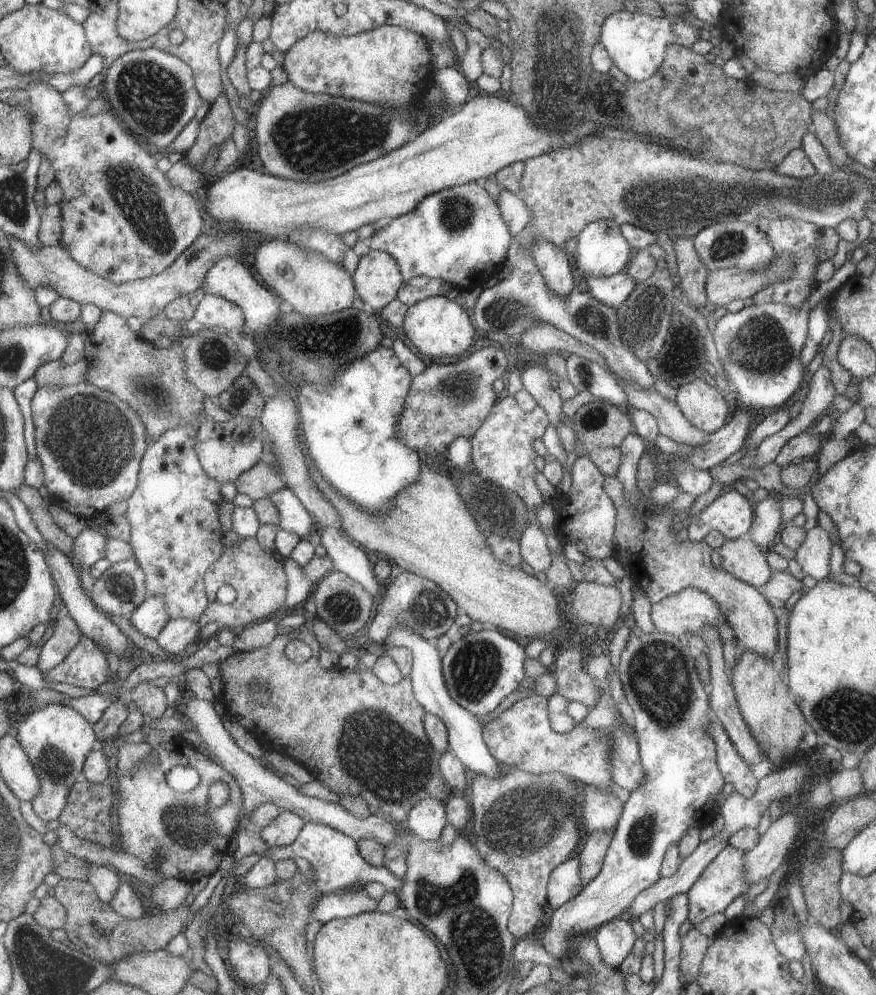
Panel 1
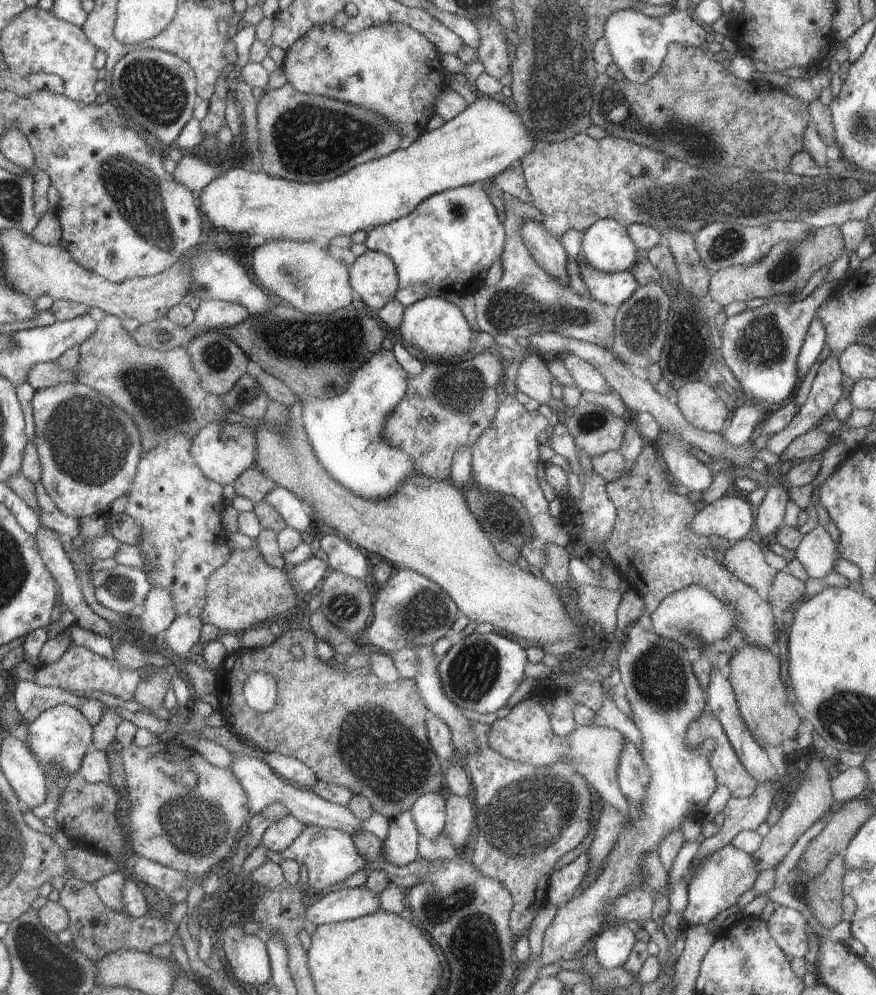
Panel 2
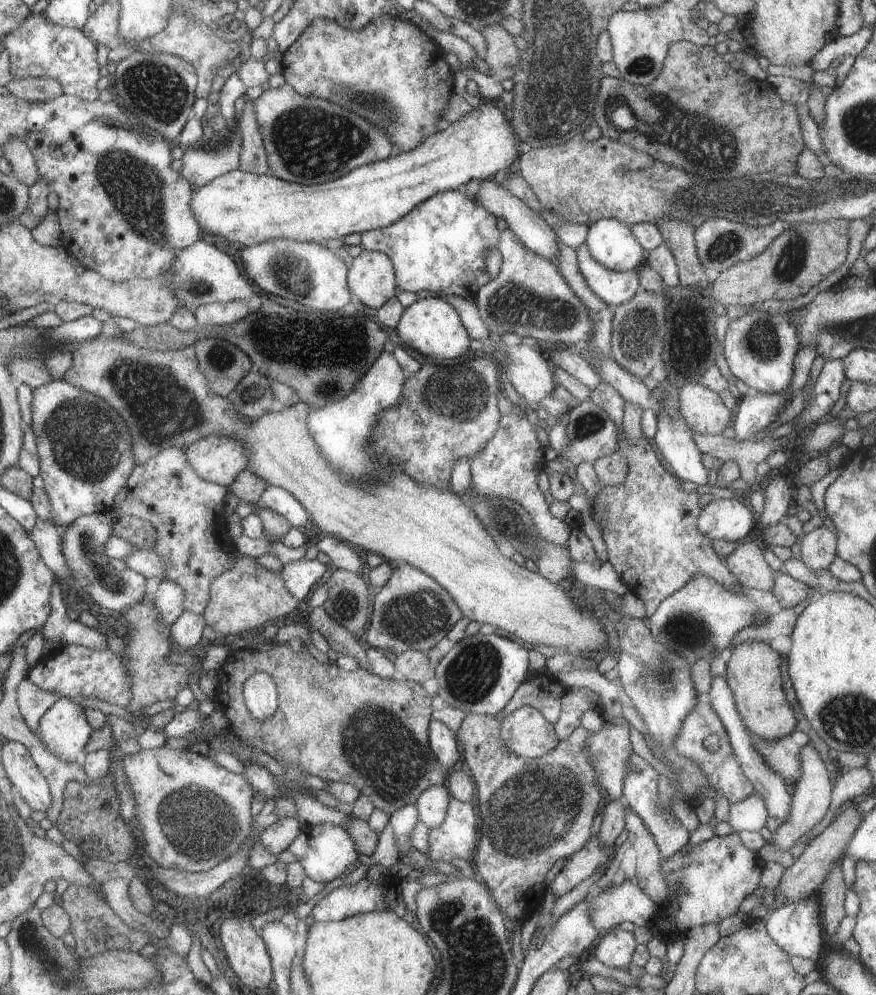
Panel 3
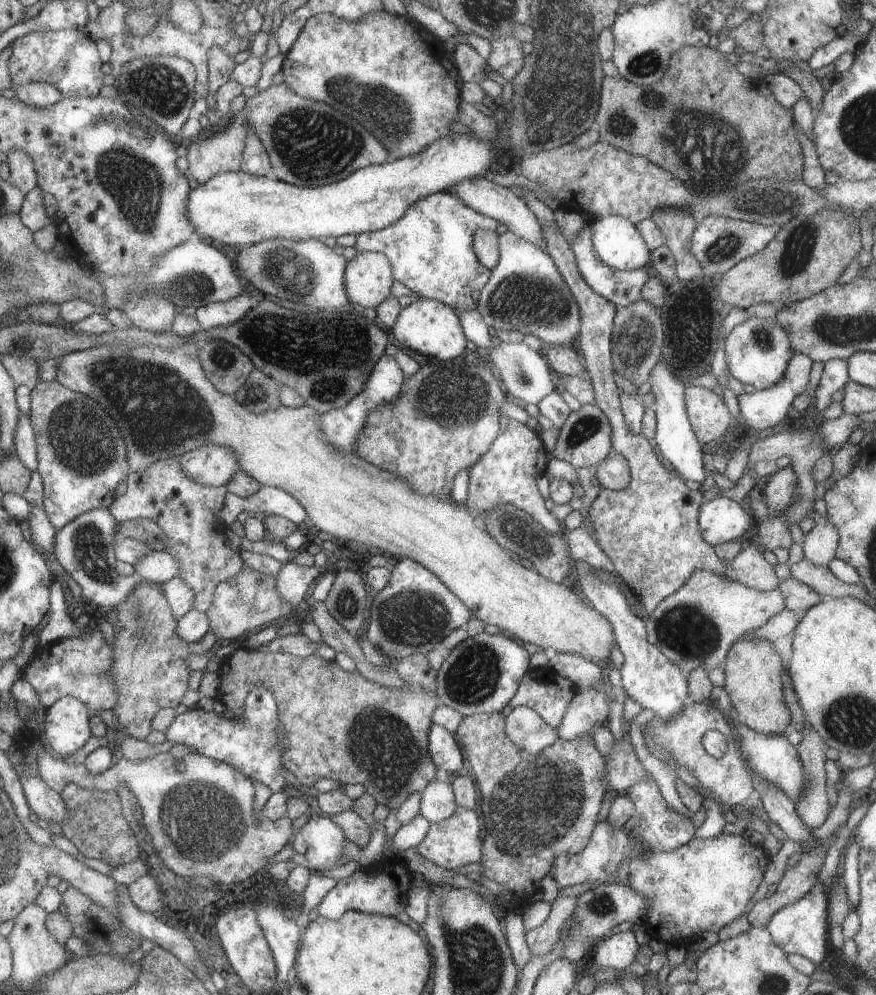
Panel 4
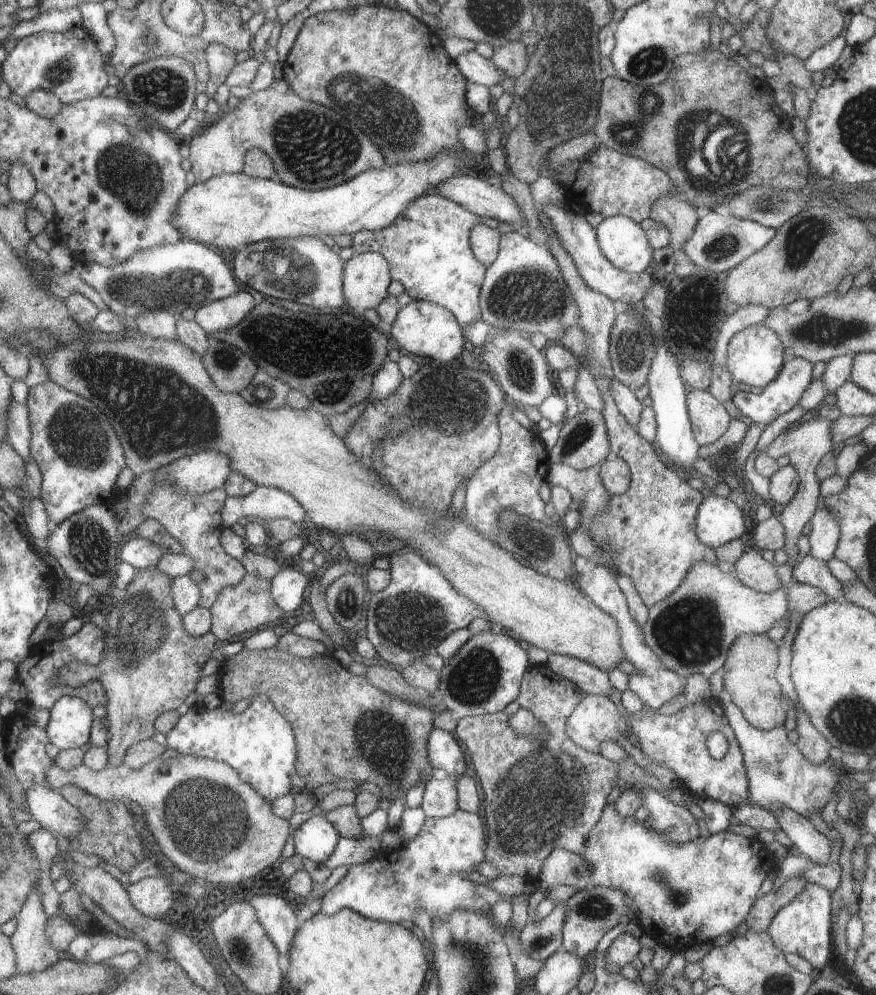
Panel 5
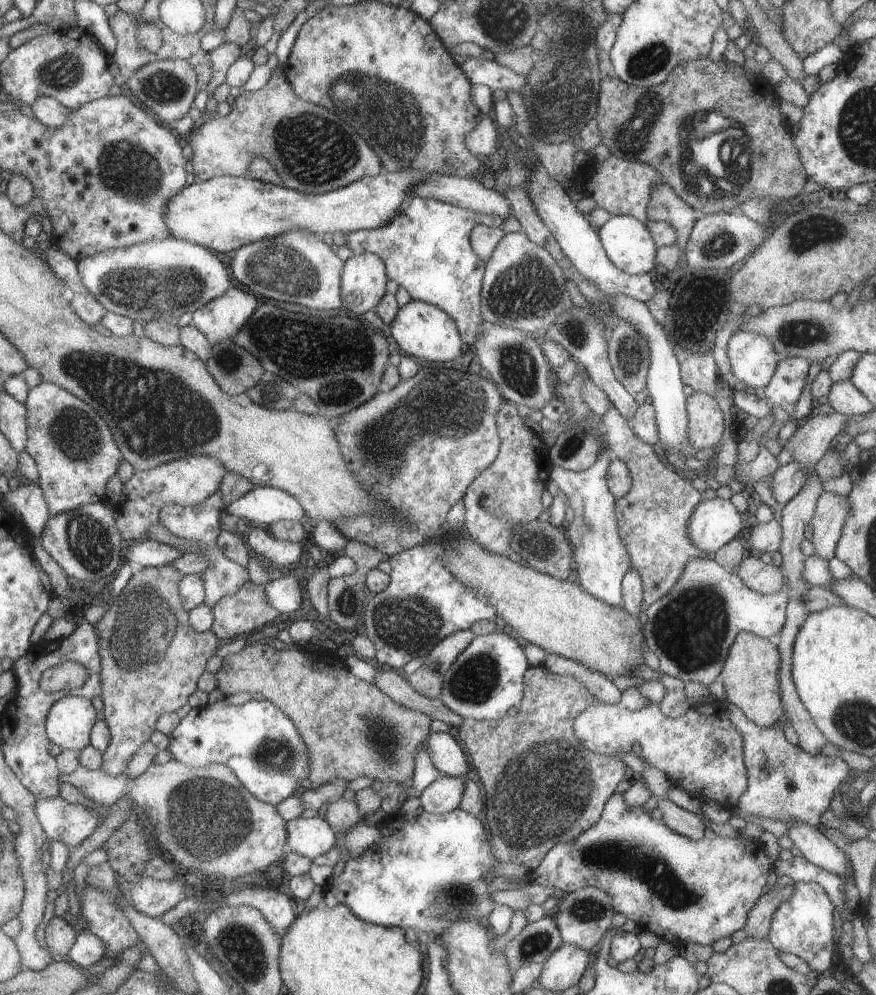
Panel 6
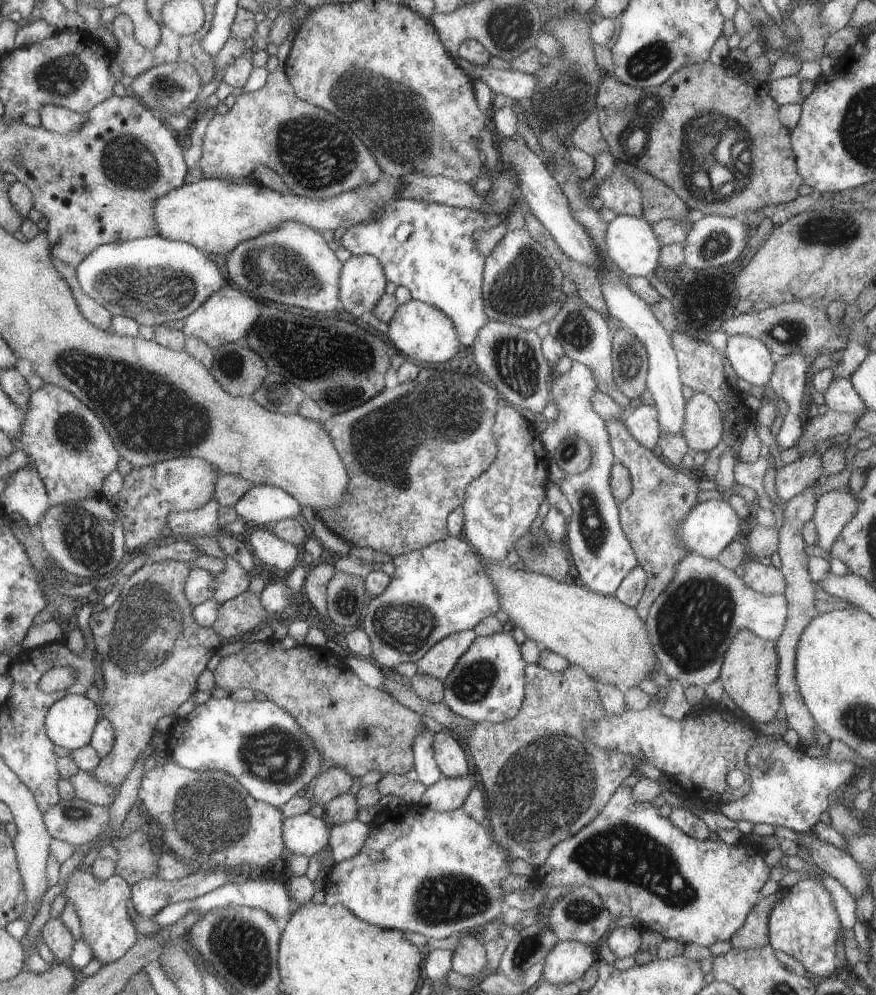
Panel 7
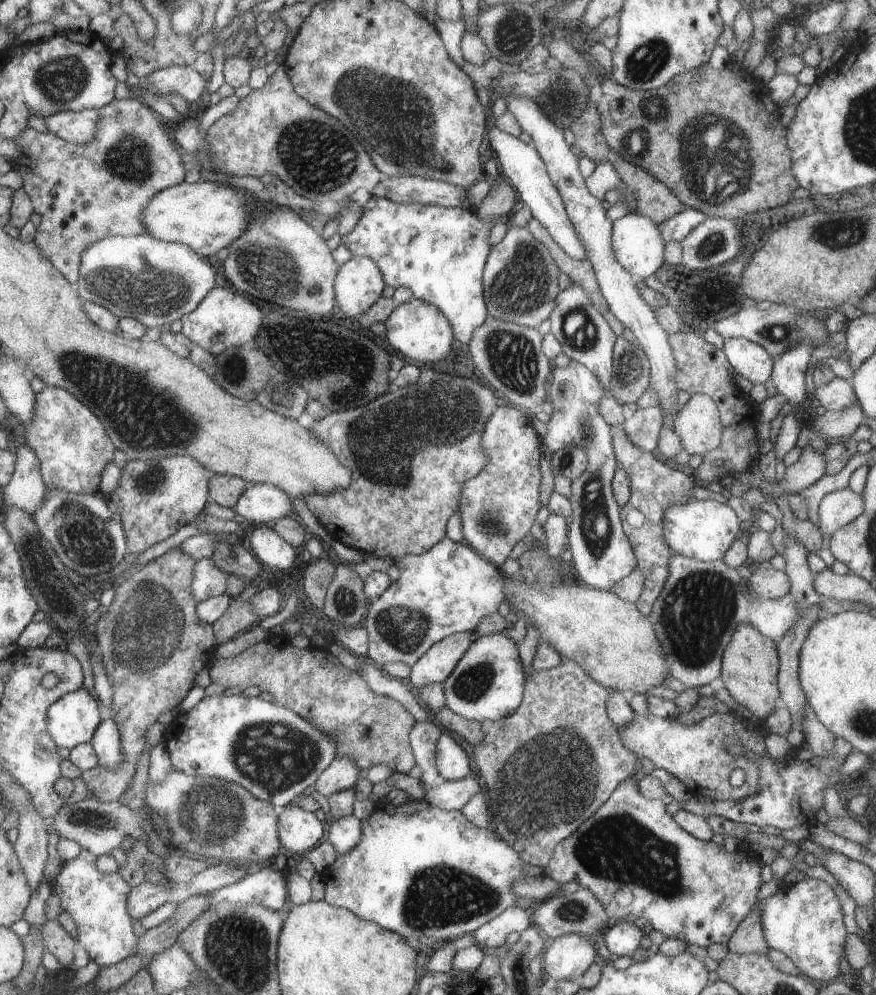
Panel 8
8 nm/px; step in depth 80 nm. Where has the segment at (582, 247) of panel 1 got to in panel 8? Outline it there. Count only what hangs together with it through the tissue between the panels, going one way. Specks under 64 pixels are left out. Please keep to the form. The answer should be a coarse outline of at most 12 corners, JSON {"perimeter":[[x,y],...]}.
{"perimeter":[[635,211],[613,222],[616,260],[636,280],[665,262],[665,240]]}

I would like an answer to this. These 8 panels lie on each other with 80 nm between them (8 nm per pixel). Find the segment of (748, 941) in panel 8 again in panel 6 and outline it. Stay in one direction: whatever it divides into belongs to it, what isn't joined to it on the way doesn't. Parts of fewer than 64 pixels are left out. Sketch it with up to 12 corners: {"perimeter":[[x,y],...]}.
{"perimeter":[[775,886],[748,911],[746,924],[731,937],[766,939],[774,911],[793,893]]}

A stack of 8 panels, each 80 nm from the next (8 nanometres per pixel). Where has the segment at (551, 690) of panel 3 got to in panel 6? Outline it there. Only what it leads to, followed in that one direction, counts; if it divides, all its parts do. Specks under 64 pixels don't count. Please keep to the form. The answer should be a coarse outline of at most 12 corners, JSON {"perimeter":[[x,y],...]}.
{"perimeter":[[544,664],[524,704],[458,728],[500,862],[533,871],[600,820],[620,757],[596,698]]}

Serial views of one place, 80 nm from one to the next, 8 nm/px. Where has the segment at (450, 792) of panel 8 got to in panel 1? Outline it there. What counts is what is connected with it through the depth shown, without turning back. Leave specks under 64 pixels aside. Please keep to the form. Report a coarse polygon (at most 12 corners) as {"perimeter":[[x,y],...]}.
{"perimeter":[[428,797],[411,808],[406,826],[437,841],[447,824],[445,803]]}

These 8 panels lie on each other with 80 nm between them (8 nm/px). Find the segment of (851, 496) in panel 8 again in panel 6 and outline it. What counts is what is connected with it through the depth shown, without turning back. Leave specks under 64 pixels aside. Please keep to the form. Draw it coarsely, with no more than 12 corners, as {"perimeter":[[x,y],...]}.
{"perimeter":[[823,491],[812,517],[815,554],[836,556],[849,500]]}

